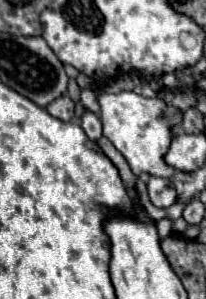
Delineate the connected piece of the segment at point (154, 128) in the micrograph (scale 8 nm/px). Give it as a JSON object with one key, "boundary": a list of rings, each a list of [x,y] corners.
{"boundary":[[[121,91],[121,93],[97,93],[97,101],[101,107],[101,121],[103,121],[103,135],[115,145],[115,149],[127,159],[131,171],[135,175],[151,173],[157,177],[171,177],[173,169],[165,165],[163,155],[169,149],[171,143],[171,129],[175,123],[169,119],[171,115],[159,113],[159,99],[147,99],[133,91]]]}

